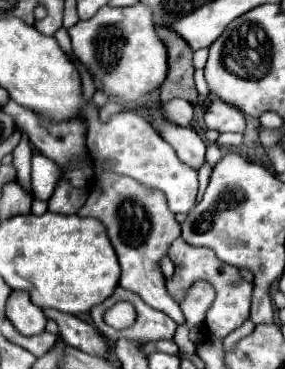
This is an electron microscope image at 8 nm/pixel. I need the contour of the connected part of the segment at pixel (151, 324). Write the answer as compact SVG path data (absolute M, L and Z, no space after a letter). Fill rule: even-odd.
M117 287L107 301L93 307L91 317L93 317L93 323L99 329L99 333L105 339L109 339L111 343L115 343L119 339L131 339L131 341L139 341L139 343L149 343L149 341L159 341L159 339L173 339L175 329L177 329L177 323L171 323L167 315L149 307L149 305L145 305L143 299L137 293L133 293L129 289L123 289L123 287ZM121 299L127 299L135 305L135 309L137 309L135 325L131 325L129 329L121 329L121 331L113 329L109 325L101 325L103 313Z

